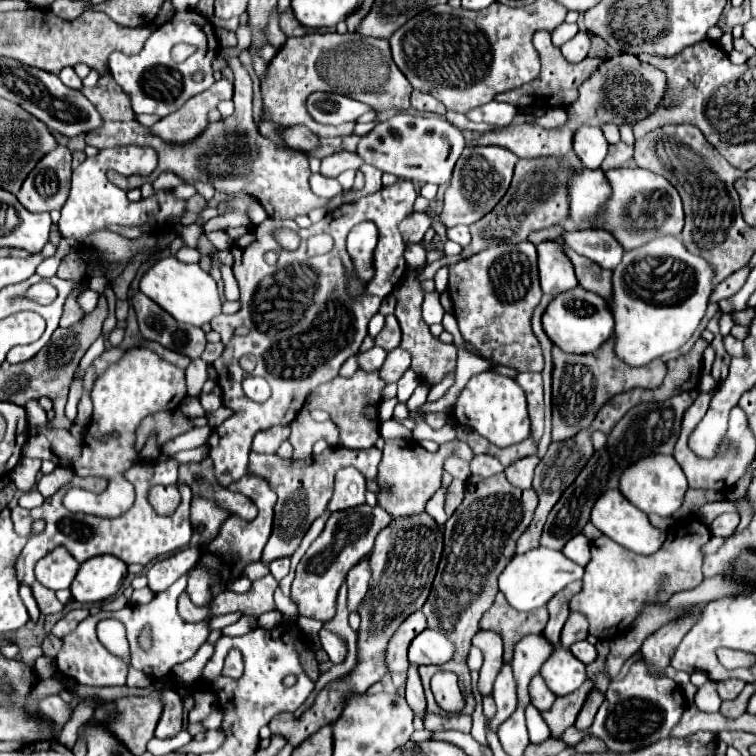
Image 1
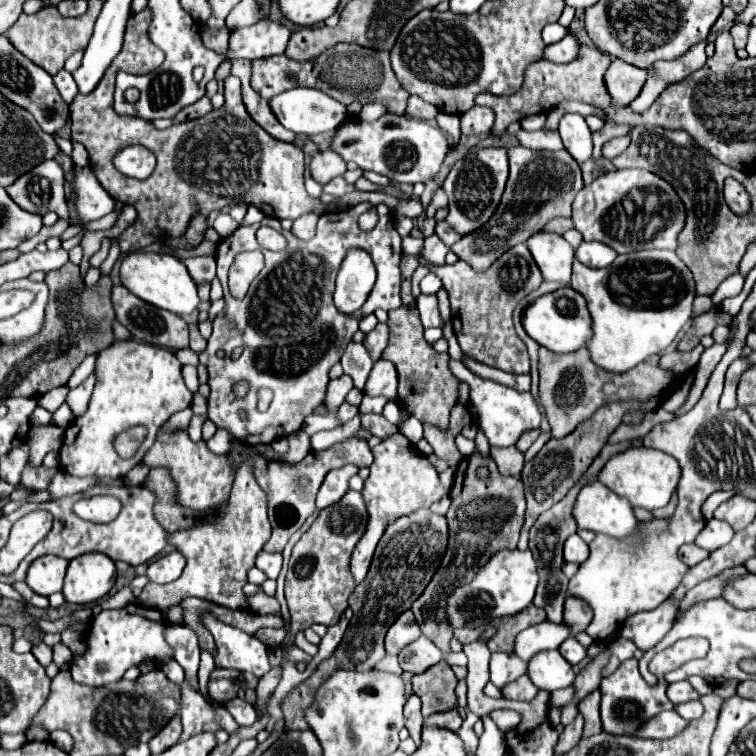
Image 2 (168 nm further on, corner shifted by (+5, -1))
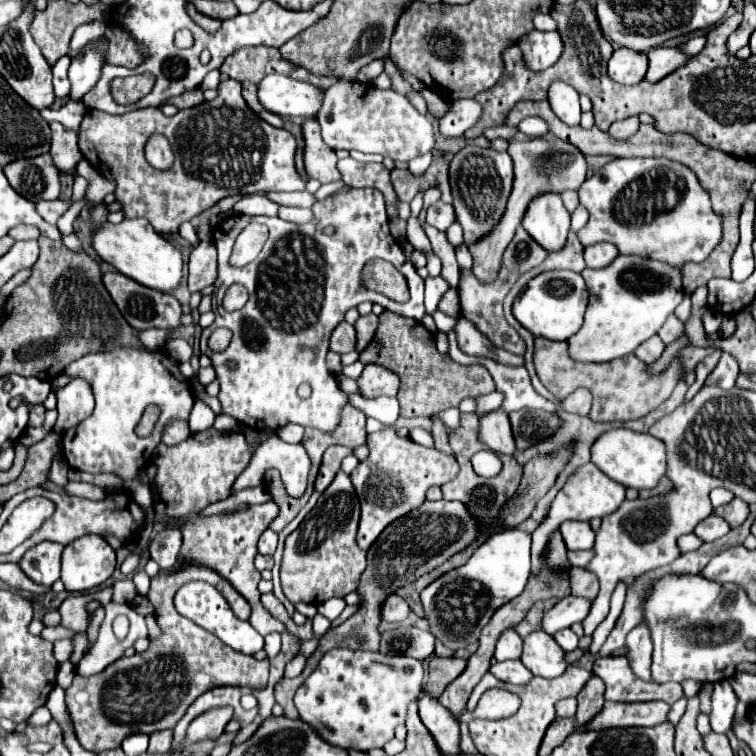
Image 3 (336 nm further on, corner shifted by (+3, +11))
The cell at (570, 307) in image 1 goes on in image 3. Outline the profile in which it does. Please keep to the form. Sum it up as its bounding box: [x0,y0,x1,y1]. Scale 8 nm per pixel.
[512,270,588,340]

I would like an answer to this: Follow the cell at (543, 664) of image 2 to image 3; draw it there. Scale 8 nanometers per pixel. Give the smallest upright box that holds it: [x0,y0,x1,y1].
[522,630,566,678]

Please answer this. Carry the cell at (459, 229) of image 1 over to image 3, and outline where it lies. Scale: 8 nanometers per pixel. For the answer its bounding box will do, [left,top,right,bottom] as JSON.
[426,200,456,230]

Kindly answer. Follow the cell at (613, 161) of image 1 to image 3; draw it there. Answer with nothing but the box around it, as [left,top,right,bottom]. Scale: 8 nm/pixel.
[608,116,640,140]

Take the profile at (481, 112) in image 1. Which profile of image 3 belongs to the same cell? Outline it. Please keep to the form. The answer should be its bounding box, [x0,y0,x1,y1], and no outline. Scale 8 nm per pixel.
[440,98,482,138]

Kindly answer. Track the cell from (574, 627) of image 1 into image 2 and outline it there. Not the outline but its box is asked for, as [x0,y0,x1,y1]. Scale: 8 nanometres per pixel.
[564,596,592,634]

